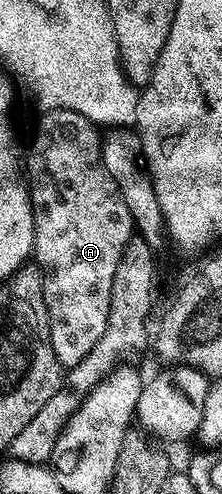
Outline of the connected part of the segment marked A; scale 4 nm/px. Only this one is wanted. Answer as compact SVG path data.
M45 110L42 115L37 122L37 131L33 134L33 143L27 146L27 185L29 198L33 202L33 254L36 261L44 267L43 296L49 313L51 344L55 348L55 356L59 360L59 364L63 368L68 368L79 364L79 360L83 360L83 356L87 356L87 352L91 352L91 348L95 348L99 336L103 336L103 328L107 328L107 312L111 308L111 280L115 280L115 268L119 268L123 248L127 246L129 239L134 235L135 227L131 220L131 212L127 212L127 204L123 204L123 200L115 188L115 180L111 180L107 168L103 168L101 134L98 127L90 119L79 116L77 110Z

